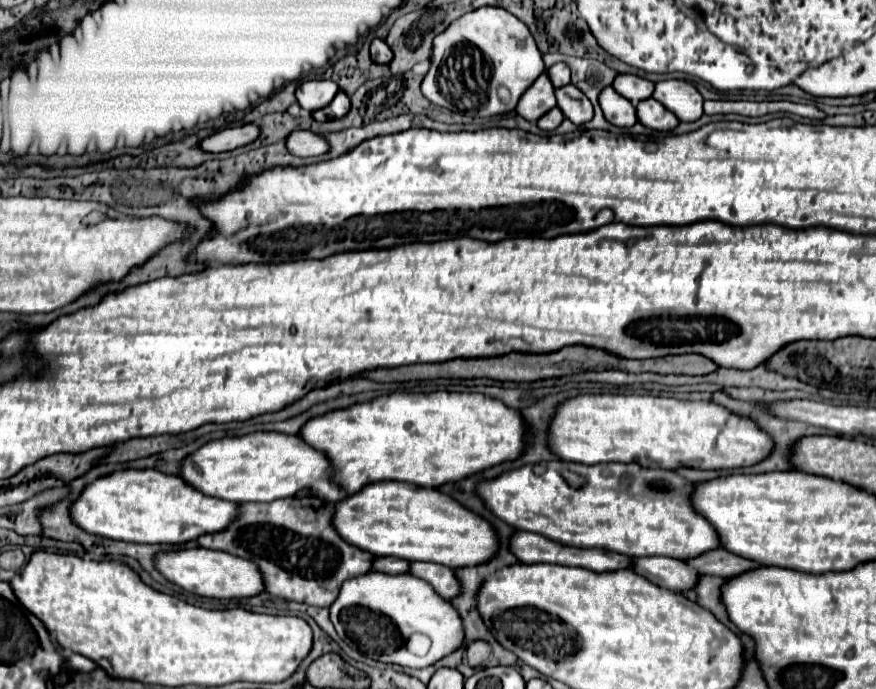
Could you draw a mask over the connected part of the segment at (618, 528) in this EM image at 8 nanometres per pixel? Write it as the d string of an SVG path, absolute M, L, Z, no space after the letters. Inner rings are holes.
M551 460L551 462L537 462L537 464L527 464L527 466L521 466L521 468L515 468L515 470L507 470L503 474L499 474L497 478L493 480L481 480L477 484L477 496L483 500L485 508L491 510L499 520L507 522L509 526L517 528L517 530L527 530L527 532L539 532L551 540L559 540L561 544L571 544L571 546L581 546L581 548L611 548L611 552L623 552L625 556L669 556L669 558L677 558L677 560L687 560L691 556L699 556L707 550L715 550L719 548L719 540L715 538L715 530L711 528L711 524L701 518L699 514L693 512L687 496L691 494L693 490L693 484L685 478L681 478L679 474L671 472L671 470L661 470L661 468L643 468L639 464L595 464L595 466L583 466L583 464L567 464L567 462L561 462L561 460ZM569 470L569 472L577 472L579 476L585 478L585 484L579 486L579 488L573 488L565 478L563 478L563 472ZM623 472L631 472L633 474L633 482L629 486L619 486L619 476Z

